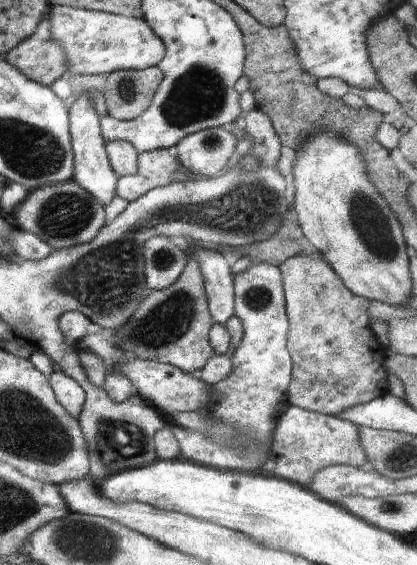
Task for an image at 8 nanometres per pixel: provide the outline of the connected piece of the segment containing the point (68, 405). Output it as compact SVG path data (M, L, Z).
M60 370L54 371L48 378L58 403L73 420L77 420L85 404L84 390Z

